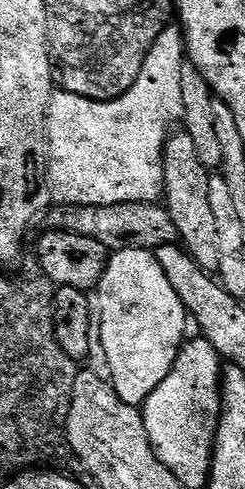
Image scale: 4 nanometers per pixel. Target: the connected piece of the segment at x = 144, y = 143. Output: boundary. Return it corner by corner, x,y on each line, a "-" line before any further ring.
170,24
158,36
154,47
147,54
145,64
138,75
138,81
125,93
113,101
95,101
89,100
88,97
73,95
63,90
56,90
50,101
50,111
48,113
48,182
51,186
52,202
63,207
72,205
112,205
113,203
123,202
149,202
154,204
158,202
164,194
164,147
170,136
171,125
177,124
186,118
186,109
184,107
184,91
181,89
182,75
184,67
187,64
186,40
182,33
182,28
176,24

